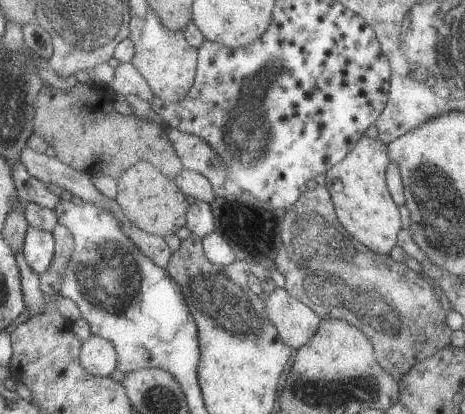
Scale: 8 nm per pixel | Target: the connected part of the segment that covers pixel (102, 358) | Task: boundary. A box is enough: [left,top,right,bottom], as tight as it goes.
[81,334,119,377]

